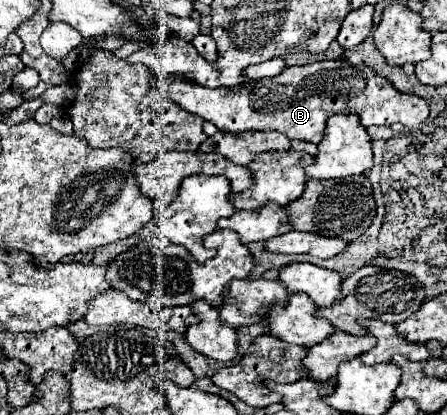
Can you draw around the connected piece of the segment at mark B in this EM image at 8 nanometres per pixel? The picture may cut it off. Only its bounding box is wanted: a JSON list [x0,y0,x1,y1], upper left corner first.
[155,59,429,143]

